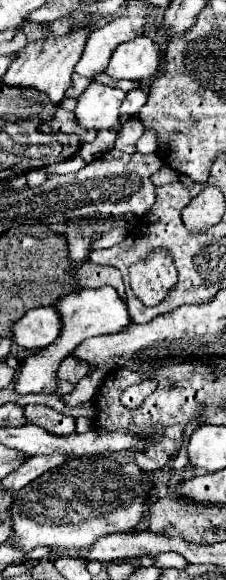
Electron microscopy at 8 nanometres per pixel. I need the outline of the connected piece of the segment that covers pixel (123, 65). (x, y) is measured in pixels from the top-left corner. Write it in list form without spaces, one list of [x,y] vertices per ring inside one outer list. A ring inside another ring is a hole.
[[[142,35],[134,41],[120,43],[114,49],[112,59],[108,61],[104,73],[116,79],[144,81],[146,77],[154,77],[160,71],[158,61],[160,61],[158,45],[150,37]]]

